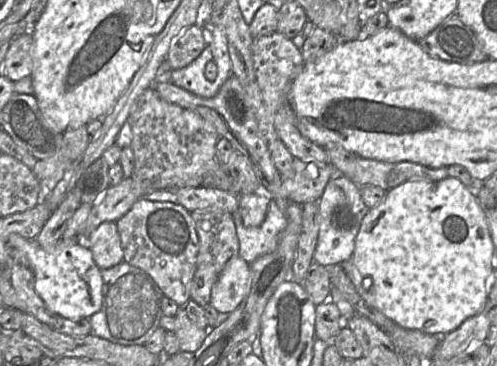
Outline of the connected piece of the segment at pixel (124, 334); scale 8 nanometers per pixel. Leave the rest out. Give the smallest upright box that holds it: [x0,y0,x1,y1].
[89,261,164,345]

